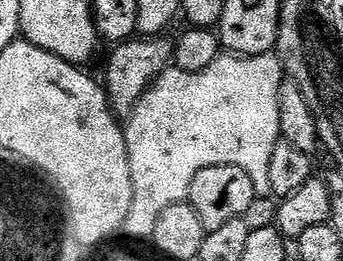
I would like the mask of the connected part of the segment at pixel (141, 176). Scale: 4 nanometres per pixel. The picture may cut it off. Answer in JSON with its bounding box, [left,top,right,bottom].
[123,54,285,241]

